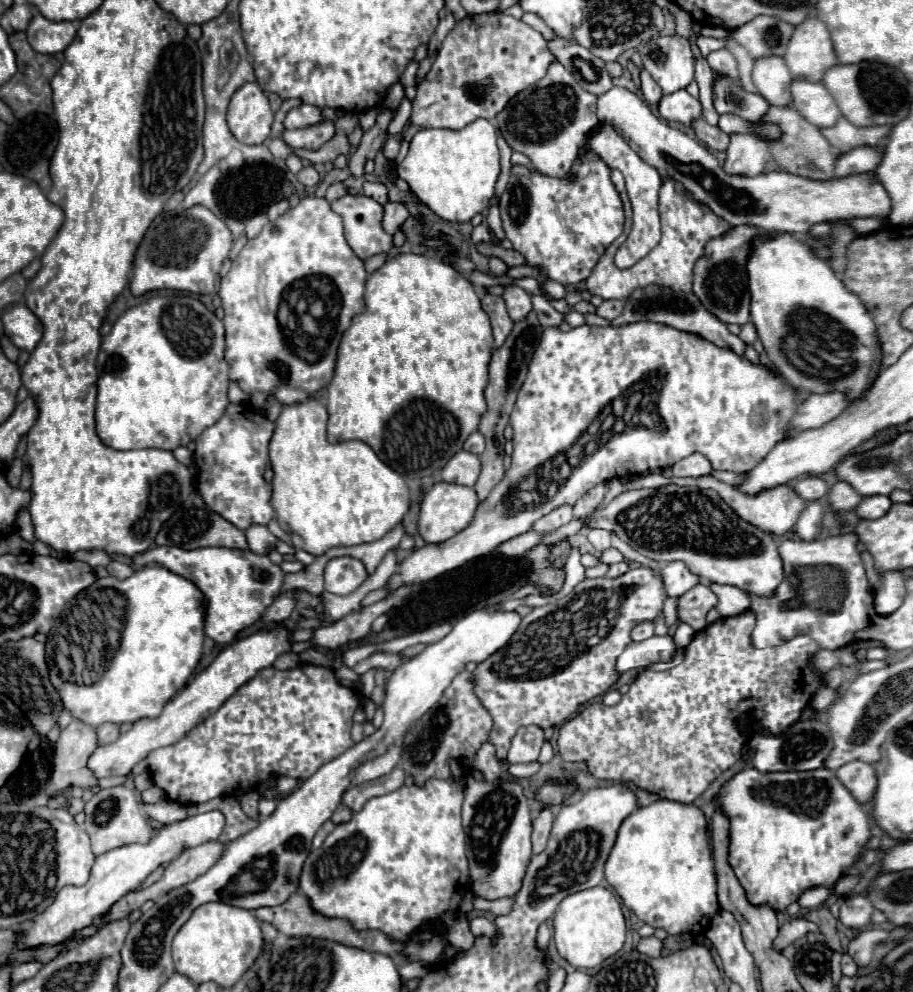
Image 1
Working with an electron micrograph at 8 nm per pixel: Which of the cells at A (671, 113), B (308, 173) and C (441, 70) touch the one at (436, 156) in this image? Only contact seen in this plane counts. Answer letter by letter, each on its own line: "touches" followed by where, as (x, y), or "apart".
A: apart
B: apart
C: touches (459, 129)

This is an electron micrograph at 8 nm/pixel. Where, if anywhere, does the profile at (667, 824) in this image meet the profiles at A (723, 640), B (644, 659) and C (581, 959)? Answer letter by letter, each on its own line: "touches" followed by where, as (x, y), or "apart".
A: touches (676, 801)
B: apart
C: touches (615, 893)

